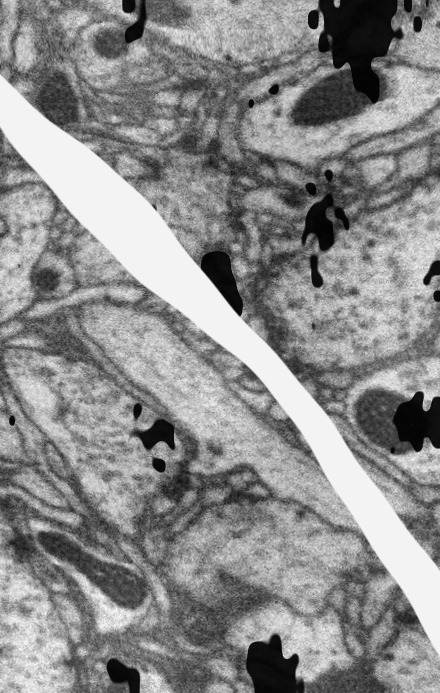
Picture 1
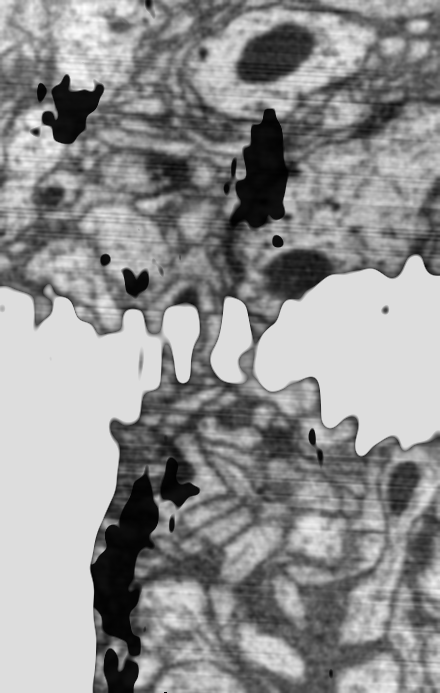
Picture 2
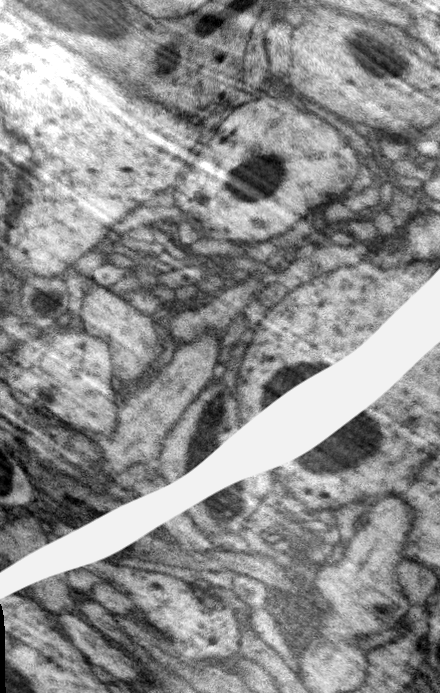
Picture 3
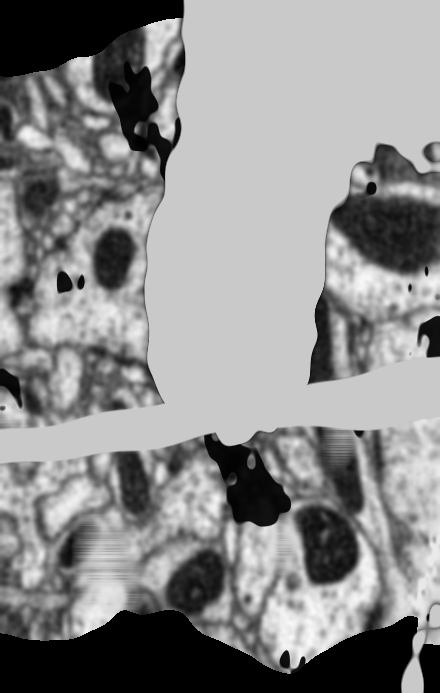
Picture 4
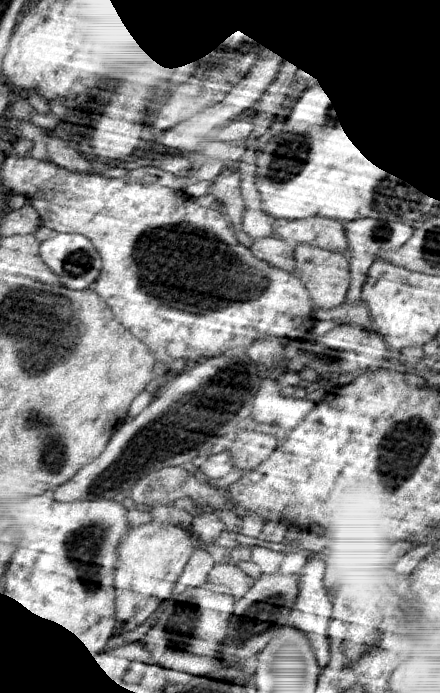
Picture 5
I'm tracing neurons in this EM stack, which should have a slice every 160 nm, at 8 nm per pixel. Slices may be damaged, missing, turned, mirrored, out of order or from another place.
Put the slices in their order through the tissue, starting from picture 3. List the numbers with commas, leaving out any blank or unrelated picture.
3, 2, 1, 4, 5

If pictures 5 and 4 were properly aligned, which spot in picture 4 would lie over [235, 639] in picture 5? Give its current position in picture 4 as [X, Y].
[152, 548]

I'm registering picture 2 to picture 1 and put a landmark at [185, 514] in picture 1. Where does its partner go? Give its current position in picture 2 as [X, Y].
[211, 441]

